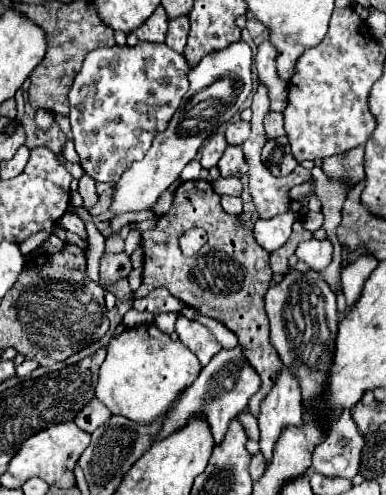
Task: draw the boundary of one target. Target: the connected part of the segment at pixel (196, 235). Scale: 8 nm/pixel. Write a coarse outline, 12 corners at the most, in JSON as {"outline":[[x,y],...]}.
{"outline":[[198,228],[182,234],[182,252],[196,254],[206,244]]}

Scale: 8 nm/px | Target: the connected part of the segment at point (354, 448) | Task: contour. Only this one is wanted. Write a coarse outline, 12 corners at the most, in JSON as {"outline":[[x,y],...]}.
{"outline":[[350,412],[326,426],[312,470],[354,478],[364,438]]}

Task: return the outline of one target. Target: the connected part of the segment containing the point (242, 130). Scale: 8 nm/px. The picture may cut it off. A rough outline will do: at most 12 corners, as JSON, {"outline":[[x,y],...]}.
{"outline":[[238,120],[226,128],[226,140],[242,144],[250,134],[250,124]]}

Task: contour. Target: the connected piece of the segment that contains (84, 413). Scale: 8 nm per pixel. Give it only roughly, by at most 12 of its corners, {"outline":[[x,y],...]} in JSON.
{"outline":[[92,398],[74,418],[92,434],[112,414]]}

